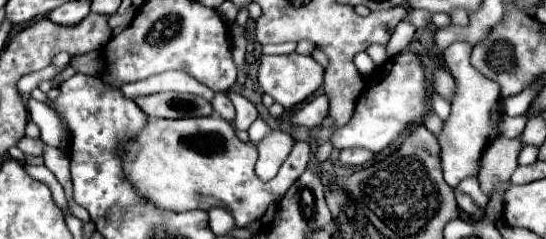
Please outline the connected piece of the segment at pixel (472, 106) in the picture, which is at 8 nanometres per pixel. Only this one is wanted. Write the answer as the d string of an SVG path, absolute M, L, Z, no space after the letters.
M453 43L445 49L443 61L451 77L455 79L455 95L451 97L451 115L445 119L443 129L437 137L441 147L441 167L445 173L445 181L451 187L457 187L463 179L477 175L479 161L483 151L489 147L489 143L499 137L499 123L503 117L501 111L501 93L499 83L487 79L483 73L479 73L471 61L471 45L467 43Z

